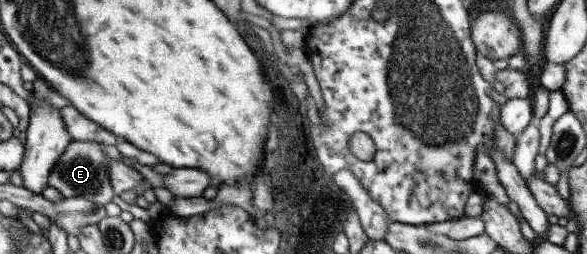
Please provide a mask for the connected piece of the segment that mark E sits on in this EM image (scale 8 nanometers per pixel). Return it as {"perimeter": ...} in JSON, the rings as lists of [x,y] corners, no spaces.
{"perimeter":[[[71,139],[66,149],[62,151],[61,157],[54,163],[46,179],[46,185],[56,188],[64,198],[81,197],[104,205],[112,201],[112,196],[116,195],[108,181],[108,173],[106,173],[108,162],[110,162],[110,157],[100,149],[96,141]]]}

